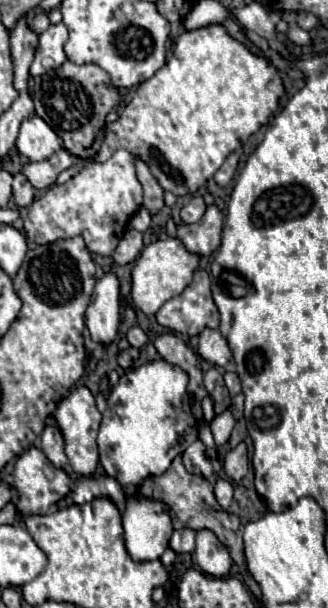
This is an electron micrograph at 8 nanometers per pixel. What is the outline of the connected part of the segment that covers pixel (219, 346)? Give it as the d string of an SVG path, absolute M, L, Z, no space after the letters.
M203 329L203 333L199 335L199 355L211 365L225 367L227 363L231 363L229 345L217 329Z

